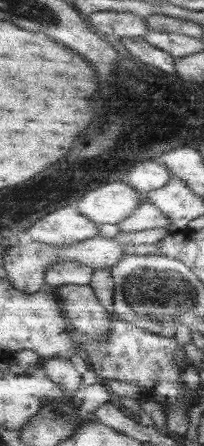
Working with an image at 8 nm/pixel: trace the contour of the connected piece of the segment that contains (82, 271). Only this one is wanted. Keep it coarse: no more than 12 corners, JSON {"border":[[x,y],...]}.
{"border":[[60,260],[49,267],[53,287],[87,286],[95,271],[82,262]]}

